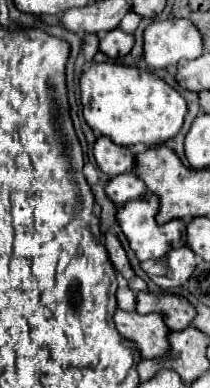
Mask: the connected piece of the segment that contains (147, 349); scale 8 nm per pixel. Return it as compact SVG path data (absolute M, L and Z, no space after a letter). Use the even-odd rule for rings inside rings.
M117 309L115 325L119 333L137 343L143 359L155 359L169 353L169 327L159 313L139 315Z

